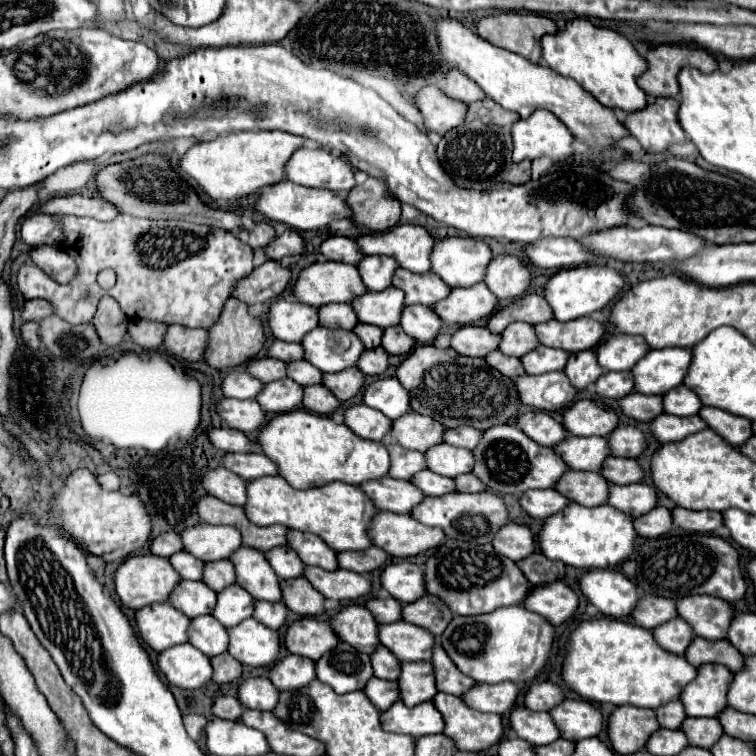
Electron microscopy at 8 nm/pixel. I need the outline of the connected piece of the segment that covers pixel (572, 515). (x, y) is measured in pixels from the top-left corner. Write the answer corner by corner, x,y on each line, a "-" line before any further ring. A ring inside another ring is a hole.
572,502
562,512
546,518
546,524
538,536
542,554
550,560
562,560
574,568
618,568
636,550
636,528
632,528
632,518
624,512
616,512
610,504
596,508
586,508

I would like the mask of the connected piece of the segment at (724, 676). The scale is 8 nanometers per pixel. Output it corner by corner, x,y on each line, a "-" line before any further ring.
704,664
702,668
698,668
696,680
692,680
692,684
688,684
680,694
686,714
718,716
728,704
726,692
732,678
734,672
730,672
722,664

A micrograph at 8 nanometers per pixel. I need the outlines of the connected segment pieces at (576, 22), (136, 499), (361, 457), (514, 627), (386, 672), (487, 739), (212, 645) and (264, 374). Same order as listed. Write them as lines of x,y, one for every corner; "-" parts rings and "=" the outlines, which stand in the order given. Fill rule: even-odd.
572,18
566,20
556,34
544,36
540,46
542,64
566,78
576,80
588,94
596,96
600,104
608,108
620,108
624,112
636,112
648,104
646,94
636,84
636,76
640,76
648,66
632,42
616,30
594,26
588,18
=
86,468
74,470
68,476
66,486
56,496
52,510
58,510
60,514
56,526
70,532
78,546
86,548
86,552
96,556
102,556
106,552
118,552
120,558
126,558
128,554
142,550
150,542
152,520
148,516
148,508
140,504
140,496
126,496
120,490
102,488
98,478
=
294,410
274,416
258,434
258,442
268,458
278,464
280,476
298,490
326,486
330,482
364,484
388,476
390,452
382,442
372,442
356,436
346,424
312,414
308,410
=
524,606
498,608
482,616
454,616
442,634
442,648
452,662
476,682
530,682
548,664
554,642
554,626
=
378,646
376,652
372,654
372,668
374,668
374,674
378,674
378,678
398,680
402,664
400,664
400,660
396,660
392,656
392,652
388,652
388,648
=
444,692
434,696
434,704
444,716
444,734
456,742
458,750
482,752
500,742
504,726
498,714
484,714
468,708
462,698
=
198,616
188,630
190,644
200,648
206,656
218,656
228,650
228,630
214,616
=
260,358
260,360
252,360
248,364
248,372
262,380
262,382
274,382
274,380
282,380
286,378
286,362
276,360
276,358

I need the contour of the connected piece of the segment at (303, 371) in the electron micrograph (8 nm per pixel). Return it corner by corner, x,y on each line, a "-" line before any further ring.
306,360
290,362
288,364
288,376
296,380
302,386
312,386
312,384
322,384
322,372
316,370
316,366
308,364

